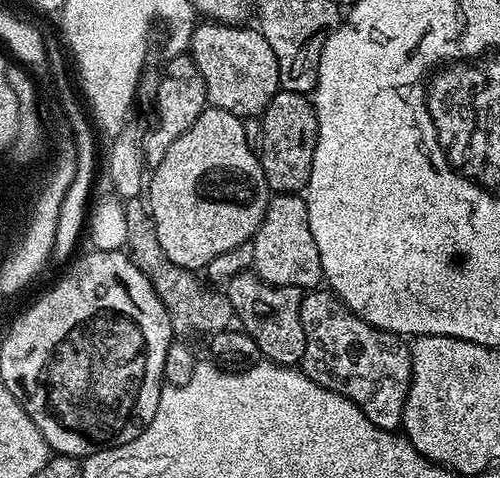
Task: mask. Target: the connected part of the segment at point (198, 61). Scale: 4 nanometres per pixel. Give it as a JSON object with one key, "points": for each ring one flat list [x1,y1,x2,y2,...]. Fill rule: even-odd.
{"points":[[212,20,202,21,193,28,193,36,188,49,191,57,203,76,206,99,216,109,226,110,242,120,256,119,264,114,265,109,271,104,271,100,277,95,281,81,279,80,279,68,275,60,275,52,271,52,271,44,261,34,260,29,248,30,248,25,226,26]]}

